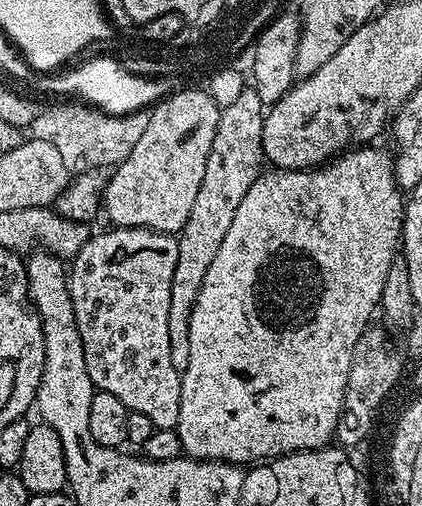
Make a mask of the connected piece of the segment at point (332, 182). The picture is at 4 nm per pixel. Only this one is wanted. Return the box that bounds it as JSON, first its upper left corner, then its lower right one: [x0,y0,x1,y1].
[177,145,405,465]

